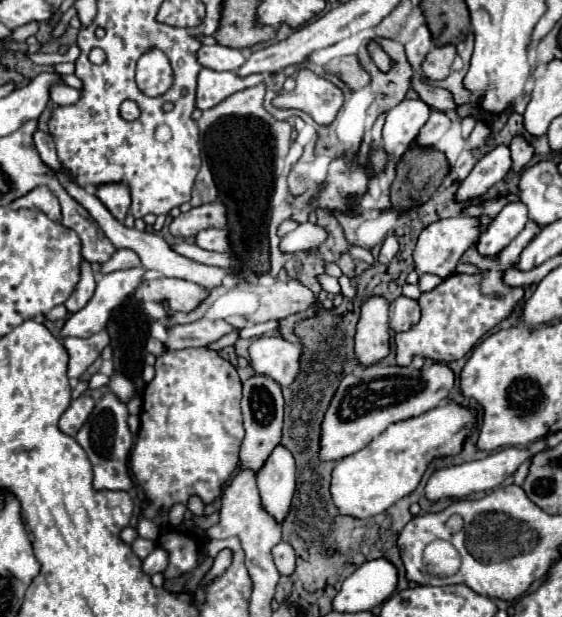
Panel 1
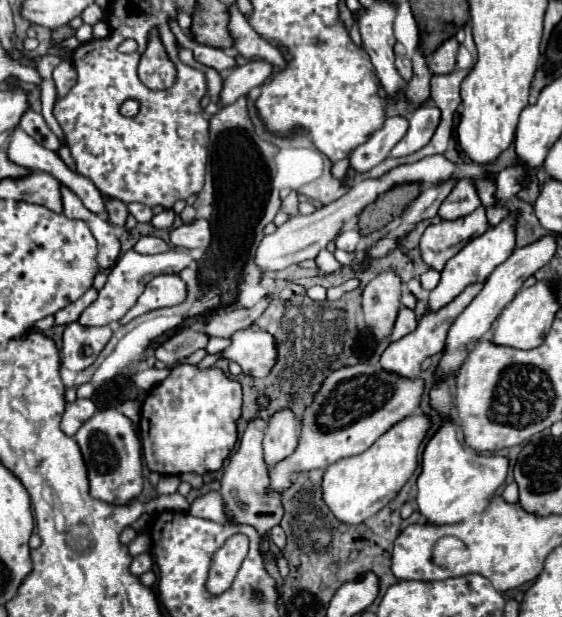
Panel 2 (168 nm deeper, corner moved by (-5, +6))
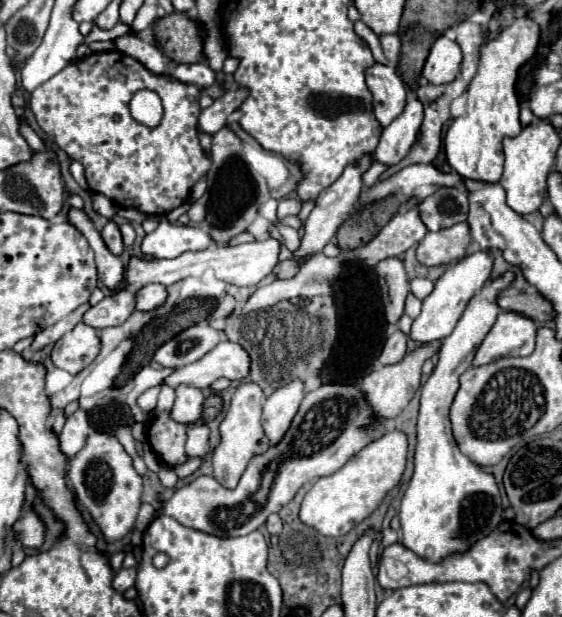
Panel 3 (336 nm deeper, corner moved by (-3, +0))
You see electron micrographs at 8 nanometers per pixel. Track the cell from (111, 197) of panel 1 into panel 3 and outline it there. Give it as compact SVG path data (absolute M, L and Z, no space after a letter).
M108 221L108 223L104 225L104 229L102 229L100 235L102 235L104 243L108 245L108 249L110 249L114 255L120 255L120 253L124 251L124 243L122 243L122 235L120 235L118 223Z

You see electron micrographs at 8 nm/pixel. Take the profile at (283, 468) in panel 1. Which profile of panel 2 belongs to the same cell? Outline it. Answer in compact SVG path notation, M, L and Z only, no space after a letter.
M292 409L276 411L266 429L264 437L264 459L268 465L274 465L294 453L298 445L298 419Z

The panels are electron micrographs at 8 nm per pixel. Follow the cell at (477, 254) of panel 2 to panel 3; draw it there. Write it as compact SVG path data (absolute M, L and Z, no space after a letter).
M476 251L472 255L466 255L462 261L452 263L444 275L436 281L434 291L424 299L422 303L422 313L414 319L412 329L410 329L410 337L418 343L430 343L436 339L444 339L452 333L452 329L456 327L460 315L464 313L468 301L474 297L476 291L482 289L482 285L490 279L494 267L494 257L488 251Z

